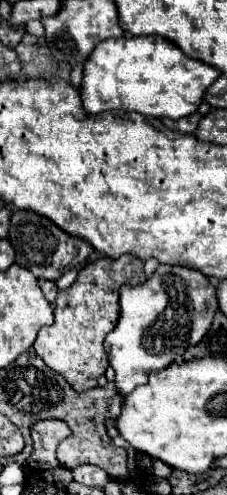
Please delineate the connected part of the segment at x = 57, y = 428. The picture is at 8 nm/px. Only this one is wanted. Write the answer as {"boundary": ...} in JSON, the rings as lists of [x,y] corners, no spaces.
{"boundary":[[[40,420],[32,426],[34,450],[26,464],[34,470],[50,470],[58,466],[56,448],[58,444],[70,436],[70,428],[62,420]]]}

